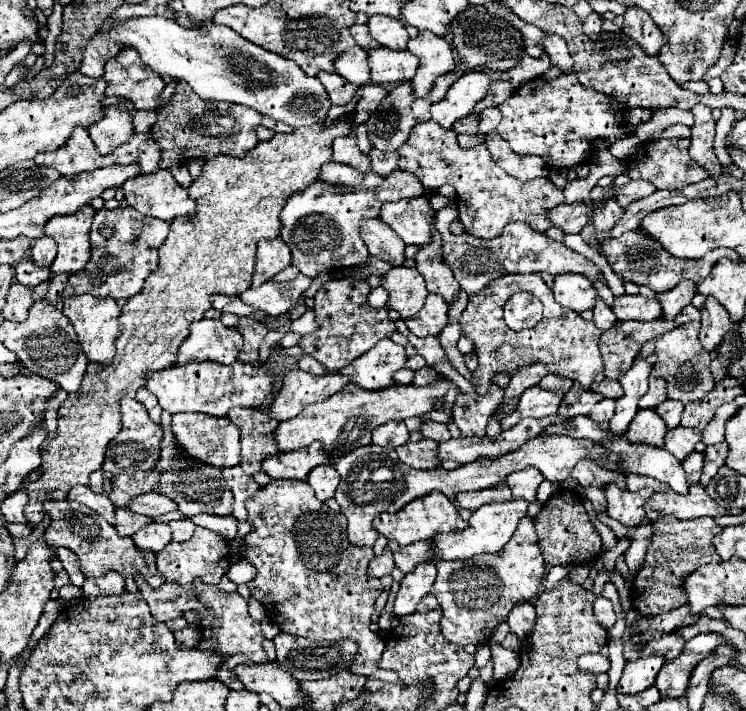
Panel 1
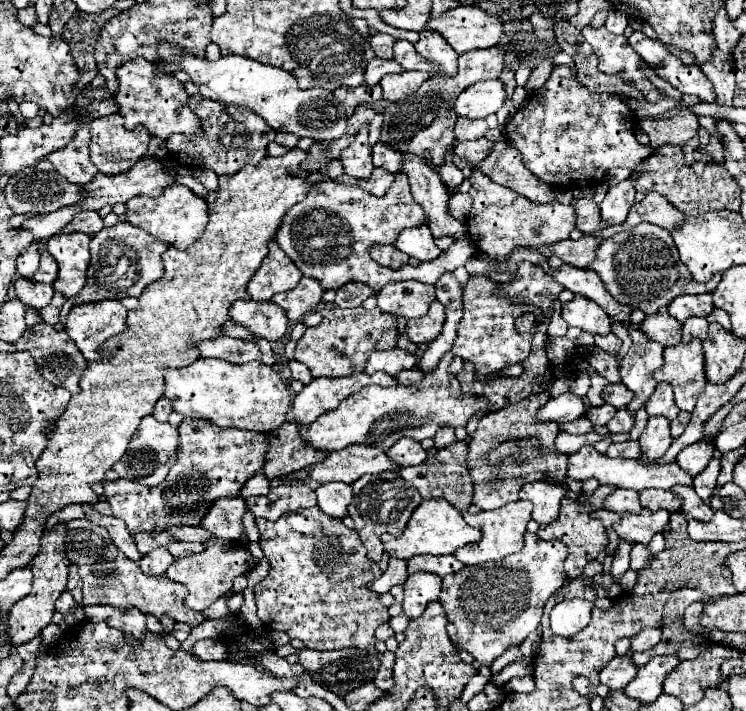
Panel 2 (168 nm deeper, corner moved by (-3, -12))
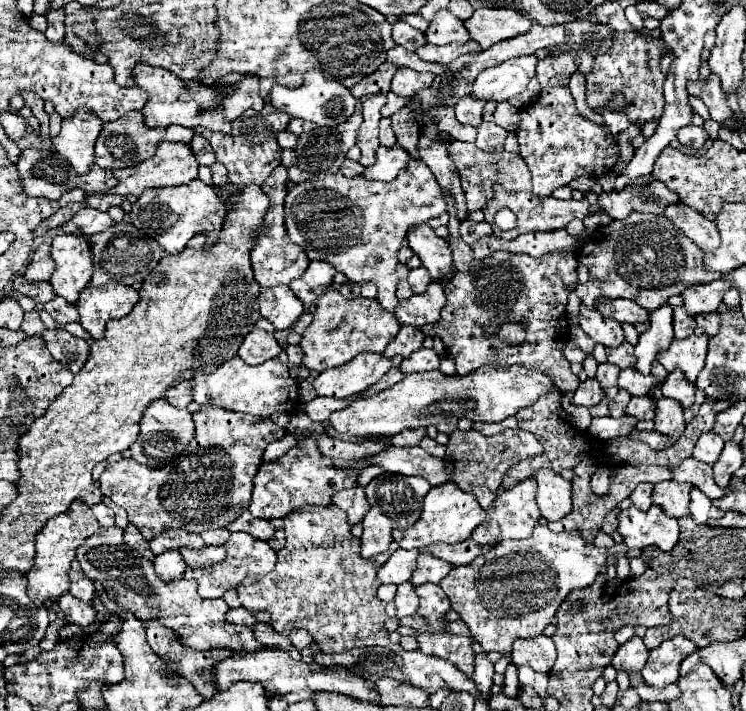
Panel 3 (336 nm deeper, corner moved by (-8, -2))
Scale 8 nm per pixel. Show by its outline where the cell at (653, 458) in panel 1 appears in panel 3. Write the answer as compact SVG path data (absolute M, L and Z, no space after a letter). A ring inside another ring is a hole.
M697 488L691 490L691 516L697 524L707 524L707 520L711 518L721 518L725 512L715 508L711 504L711 500Z

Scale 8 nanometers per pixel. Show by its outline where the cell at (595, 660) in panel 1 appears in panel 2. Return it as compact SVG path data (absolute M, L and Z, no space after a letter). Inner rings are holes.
M630 654L626 658L620 658L616 656L608 666L604 666L600 670L600 682L606 684L610 690L618 690L618 688L624 688L628 686L628 682L634 680L636 676L636 668L630 660Z

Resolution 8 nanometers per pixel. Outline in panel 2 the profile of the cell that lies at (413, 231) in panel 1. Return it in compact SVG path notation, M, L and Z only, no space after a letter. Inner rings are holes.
M420 224L420 226L414 226L414 228L406 228L398 234L394 246L408 254L408 256L414 256L418 258L420 262L428 262L428 260L434 260L436 256L442 254L442 250L434 244L434 238L428 230L426 224Z

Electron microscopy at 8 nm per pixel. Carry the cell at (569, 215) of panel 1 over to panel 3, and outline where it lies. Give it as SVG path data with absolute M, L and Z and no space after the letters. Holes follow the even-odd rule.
M641 176L637 182L625 186L619 192L603 192L599 196L601 210L613 220L621 220L631 212L649 212L661 216L667 206L677 202L679 196L655 176Z

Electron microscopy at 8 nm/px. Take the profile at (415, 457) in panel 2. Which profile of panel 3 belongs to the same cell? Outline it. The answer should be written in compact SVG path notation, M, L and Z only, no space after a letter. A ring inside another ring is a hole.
M425 436L425 438L421 440L421 448L423 448L425 452L429 452L431 456L437 456L437 458L443 458L443 456L445 456L445 446L437 444L437 442L431 440L429 436Z

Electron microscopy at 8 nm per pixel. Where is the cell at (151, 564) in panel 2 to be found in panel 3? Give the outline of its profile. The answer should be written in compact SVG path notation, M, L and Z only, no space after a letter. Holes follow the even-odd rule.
M169 550L165 554L159 554L155 558L155 572L157 576L163 580L163 582L175 582L179 578L183 578L185 574L185 560L181 558L181 552L179 550Z

